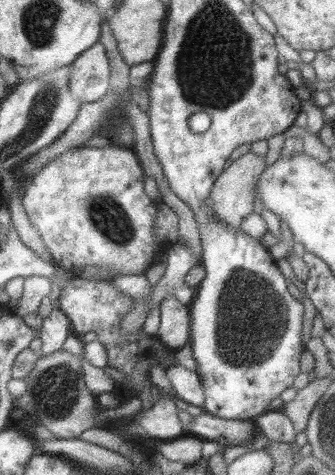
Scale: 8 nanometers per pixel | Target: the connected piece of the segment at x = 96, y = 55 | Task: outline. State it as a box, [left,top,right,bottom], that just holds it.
[69,41,111,103]

